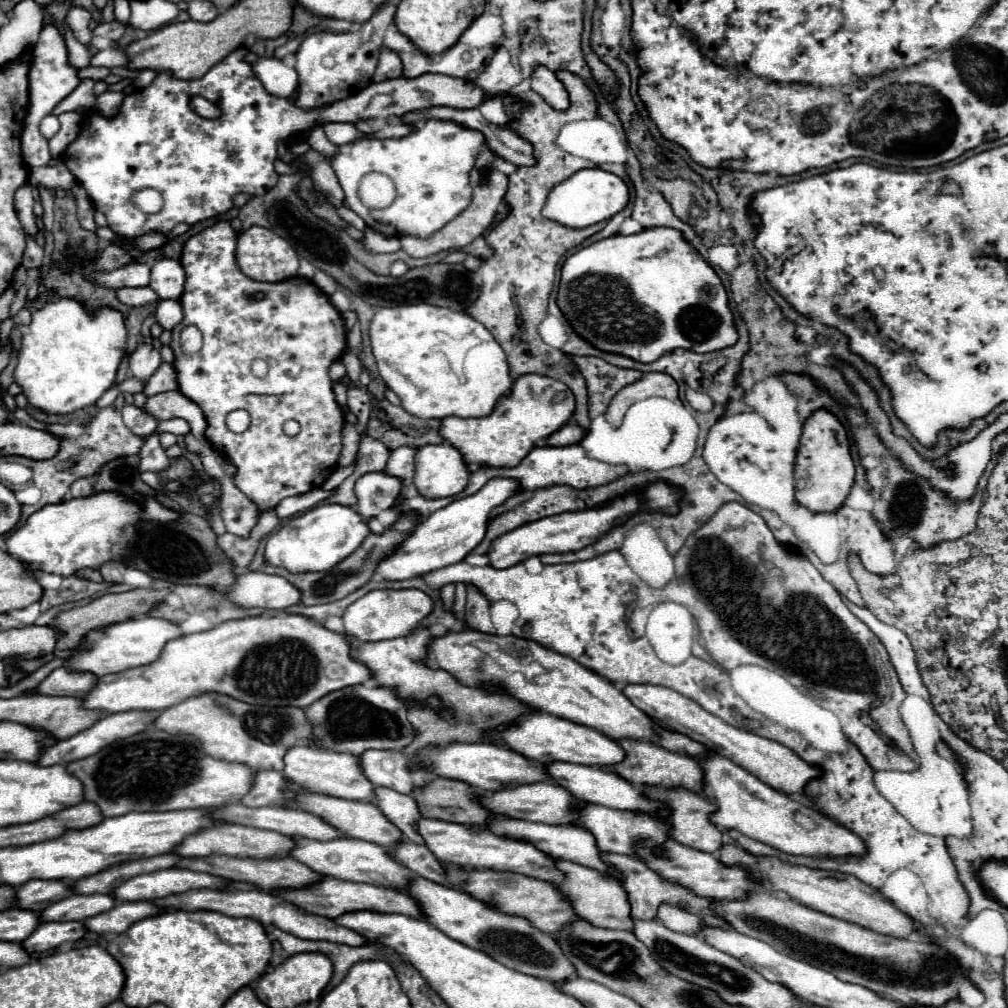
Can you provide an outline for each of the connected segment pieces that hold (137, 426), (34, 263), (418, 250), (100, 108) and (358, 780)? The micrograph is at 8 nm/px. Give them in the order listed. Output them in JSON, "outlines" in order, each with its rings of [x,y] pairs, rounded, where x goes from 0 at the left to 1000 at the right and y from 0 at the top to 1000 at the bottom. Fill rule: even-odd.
{"outlines":[[[[126,401],[122,405],[122,417],[124,417],[126,425],[140,435],[146,435],[156,425],[156,417],[132,401]]],[[[25,232],[27,242],[25,242],[25,250],[23,250],[23,264],[25,266],[39,266],[43,262],[43,246],[35,240],[33,234]]],[[[481,147],[473,161],[471,161],[471,167],[467,171],[467,185],[469,185],[469,198],[465,202],[465,206],[455,212],[451,218],[447,218],[439,228],[432,230],[428,236],[408,236],[408,234],[400,234],[398,236],[398,244],[400,248],[410,254],[410,256],[422,256],[422,254],[428,254],[428,252],[434,252],[434,250],[439,250],[439,248],[447,248],[447,246],[459,246],[463,242],[467,242],[473,234],[477,234],[485,224],[487,220],[491,218],[491,212],[493,212],[493,206],[495,202],[499,200],[499,194],[501,194],[501,188],[503,188],[503,175],[489,169],[487,167],[487,159],[491,157],[491,153],[487,153],[485,147]]],[[[102,91],[94,99],[94,109],[104,117],[112,117],[118,111],[120,101],[122,101],[122,91]]],[[[291,740],[281,750],[283,762],[281,772],[314,788],[344,792],[344,794],[360,794],[368,796],[368,776],[356,768],[356,756],[352,756],[350,748],[332,748],[326,744],[316,744],[313,740]]]]}

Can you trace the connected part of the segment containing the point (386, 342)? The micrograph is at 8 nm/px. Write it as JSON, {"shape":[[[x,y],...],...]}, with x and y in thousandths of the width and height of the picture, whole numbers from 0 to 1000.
{"shape":[[[424,300],[376,306],[368,317],[366,335],[376,373],[398,395],[398,403],[416,415],[475,415],[479,411],[487,411],[491,395],[507,387],[509,375],[505,371],[499,345],[477,319],[463,313],[461,310],[428,304]]]}

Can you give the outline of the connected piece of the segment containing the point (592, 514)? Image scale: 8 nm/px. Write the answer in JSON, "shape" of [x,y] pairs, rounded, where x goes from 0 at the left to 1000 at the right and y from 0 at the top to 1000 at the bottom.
{"shape":[[[626,490],[626,494],[614,494],[614,498],[606,498],[606,502],[598,502],[598,506],[576,506],[576,508],[563,508],[563,510],[553,510],[547,514],[537,514],[533,518],[525,518],[523,522],[515,522],[493,536],[489,536],[483,554],[487,563],[507,563],[525,552],[535,552],[535,550],[549,550],[549,548],[566,548],[566,546],[576,546],[590,538],[594,530],[602,530],[606,522],[616,520],[622,516],[630,506],[634,506],[634,494]]]}

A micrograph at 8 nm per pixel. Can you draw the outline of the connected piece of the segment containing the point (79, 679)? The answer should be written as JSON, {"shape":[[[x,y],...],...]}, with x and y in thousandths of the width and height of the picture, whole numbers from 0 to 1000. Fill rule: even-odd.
{"shape":[[[55,663],[37,683],[35,688],[43,690],[82,690],[86,685],[90,685],[90,677],[94,677],[96,671],[92,669],[70,669],[63,663]]]}

